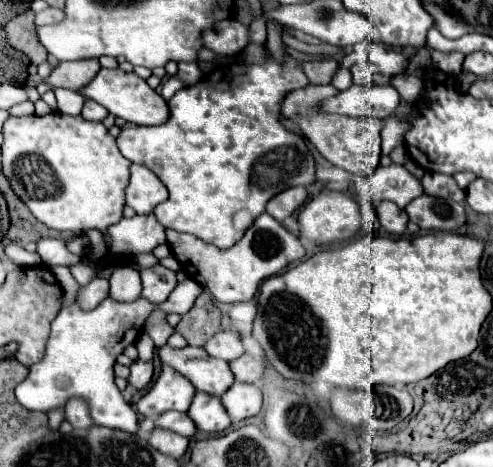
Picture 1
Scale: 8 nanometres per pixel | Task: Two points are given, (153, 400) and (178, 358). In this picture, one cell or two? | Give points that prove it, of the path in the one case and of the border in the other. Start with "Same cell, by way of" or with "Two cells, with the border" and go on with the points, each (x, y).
Two cells, with the border (162, 364), (171, 365), (177, 372), (187, 377), (197, 392)

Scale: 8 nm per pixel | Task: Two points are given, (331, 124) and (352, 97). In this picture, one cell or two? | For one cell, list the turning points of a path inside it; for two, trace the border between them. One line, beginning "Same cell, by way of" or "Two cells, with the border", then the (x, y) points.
Two cells, with the border (339, 92), (336, 96), (330, 97), (319, 104), (318, 109), (329, 114), (345, 115), (346, 117), (353, 118), (379, 118), (379, 120), (383, 121)

